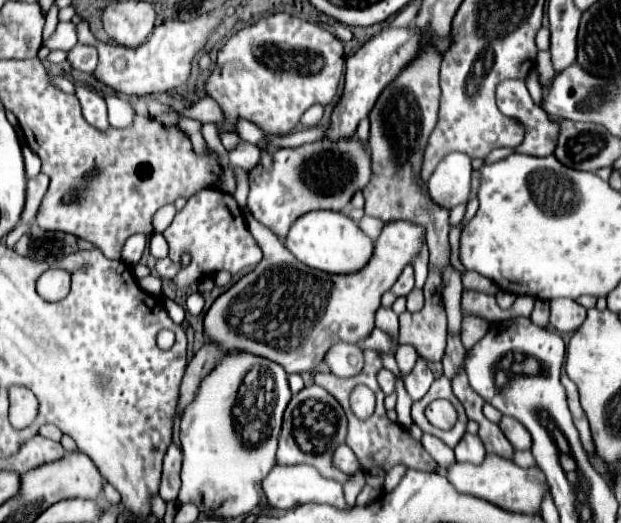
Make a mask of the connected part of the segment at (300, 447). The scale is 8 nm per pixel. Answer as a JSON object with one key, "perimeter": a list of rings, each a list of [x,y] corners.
{"perimeter":[[[313,384],[295,394],[285,410],[283,432],[279,436],[277,464],[311,464],[323,476],[331,476],[339,480],[343,472],[339,472],[333,464],[333,452],[337,446],[345,442],[347,436],[347,416],[341,404],[321,386]]]}

